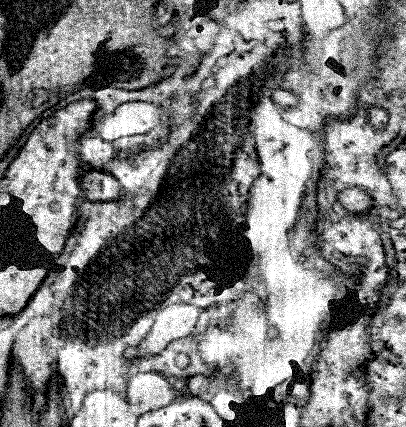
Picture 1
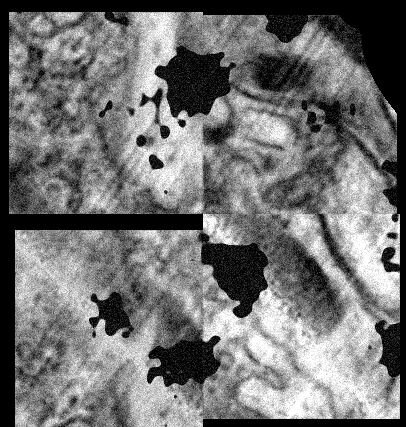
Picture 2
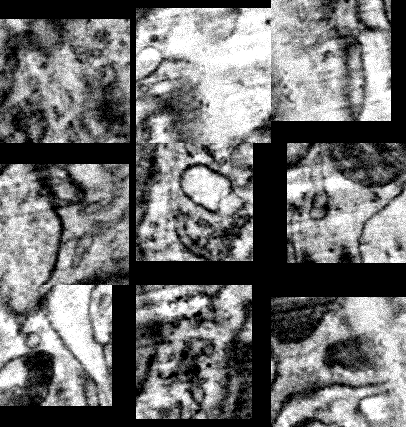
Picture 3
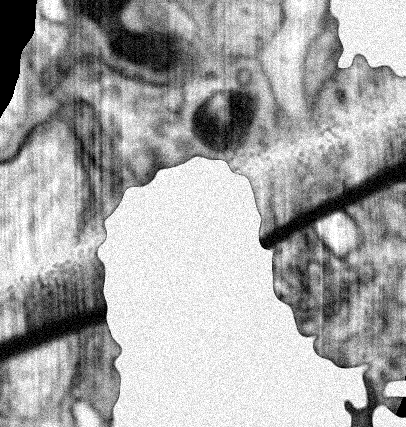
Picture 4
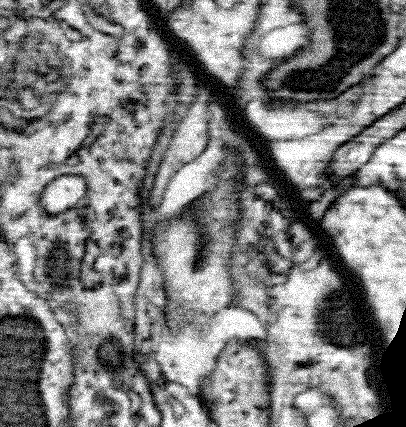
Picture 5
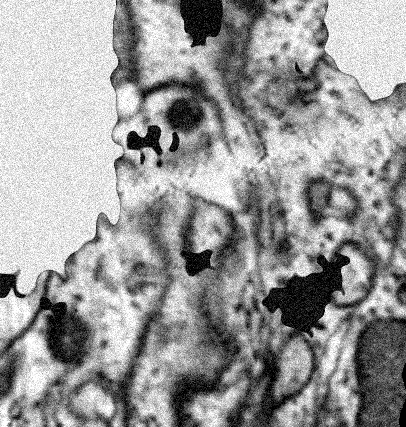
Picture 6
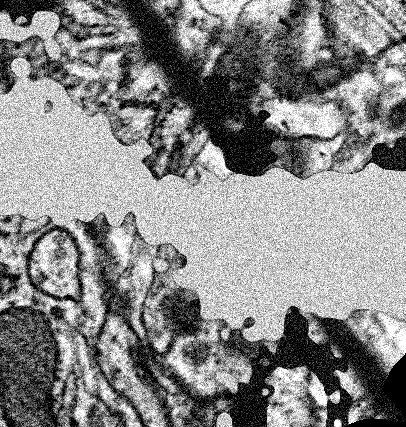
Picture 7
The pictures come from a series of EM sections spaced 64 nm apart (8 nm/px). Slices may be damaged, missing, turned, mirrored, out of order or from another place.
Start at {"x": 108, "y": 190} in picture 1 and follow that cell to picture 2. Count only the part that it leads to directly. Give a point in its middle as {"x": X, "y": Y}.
{"x": 299, "y": 190}

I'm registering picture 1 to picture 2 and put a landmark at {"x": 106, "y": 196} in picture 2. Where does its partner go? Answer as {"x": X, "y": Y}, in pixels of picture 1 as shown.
{"x": 316, "y": 389}

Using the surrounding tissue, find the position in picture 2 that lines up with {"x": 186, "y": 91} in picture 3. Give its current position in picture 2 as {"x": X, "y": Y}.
{"x": 223, "y": 380}

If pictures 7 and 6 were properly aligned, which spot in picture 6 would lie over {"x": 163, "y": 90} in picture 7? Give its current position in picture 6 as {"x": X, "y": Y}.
{"x": 281, "y": 106}

